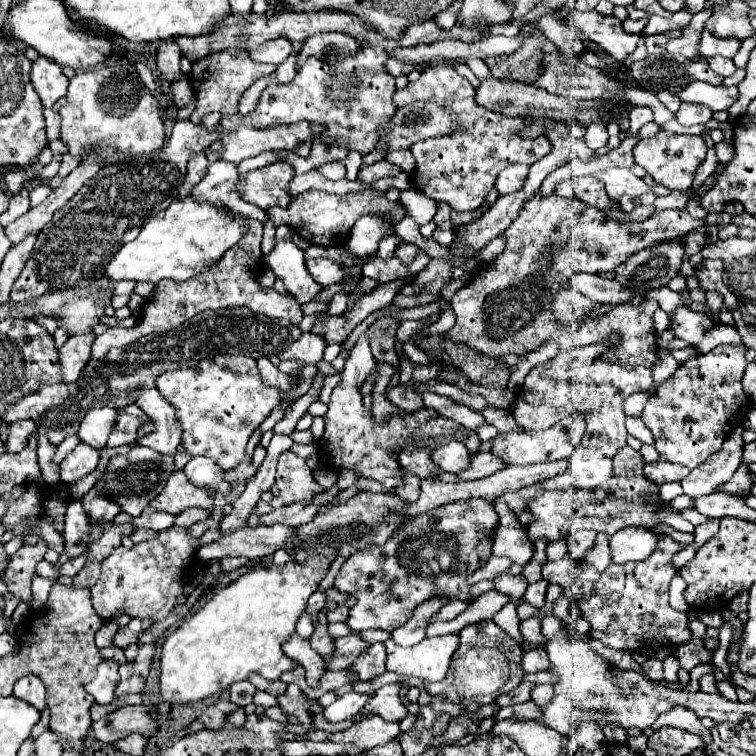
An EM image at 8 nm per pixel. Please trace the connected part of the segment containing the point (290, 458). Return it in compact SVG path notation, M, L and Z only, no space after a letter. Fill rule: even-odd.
M286 451L279 456L277 464L277 478L271 486L271 494L281 498L285 506L293 502L313 500L315 494L321 494L323 488L317 484L313 470L306 464L306 460L292 451Z

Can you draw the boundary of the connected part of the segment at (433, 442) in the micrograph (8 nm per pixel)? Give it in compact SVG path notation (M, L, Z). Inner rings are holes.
M365 332L359 338L359 342L351 348L345 368L341 372L341 382L331 394L329 410L325 414L325 432L321 436L321 468L331 472L341 472L351 468L359 476L377 480L391 490L401 486L403 482L399 454L407 446L419 444L423 448L437 450L437 446L443 446L445 442L451 440L459 440L465 434L461 424L439 416L431 408L421 408L419 412L411 412L411 414L393 414L383 424L377 424L373 412L363 406L363 394L361 394L361 384L371 374L371 370L375 370L375 366L377 362L371 354L367 332Z

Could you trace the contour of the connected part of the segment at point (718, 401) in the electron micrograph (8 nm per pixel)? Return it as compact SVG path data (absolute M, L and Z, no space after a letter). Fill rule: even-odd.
M717 346L709 354L687 360L691 364L677 368L677 372L659 386L641 414L645 426L655 436L659 456L687 468L697 468L713 452L721 450L725 438L745 420L751 408L751 398L741 386L747 366L745 354L745 346Z

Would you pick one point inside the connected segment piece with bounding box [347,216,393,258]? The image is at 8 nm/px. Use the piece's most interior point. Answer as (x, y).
(367, 231)

